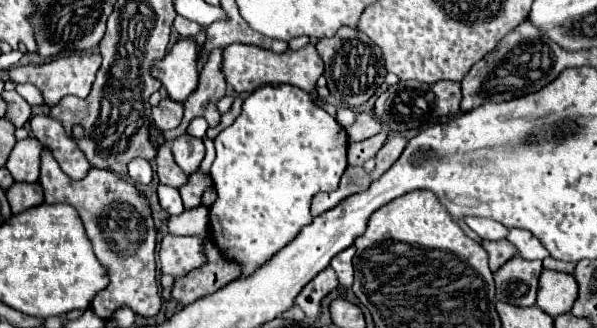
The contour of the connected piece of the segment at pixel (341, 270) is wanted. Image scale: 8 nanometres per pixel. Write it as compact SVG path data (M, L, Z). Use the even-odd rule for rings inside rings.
M348 247L342 253L338 253L338 257L334 257L334 261L330 261L330 267L336 271L336 277L342 287L352 287L352 277L354 277L352 257L354 257L354 253L356 253L356 249Z

